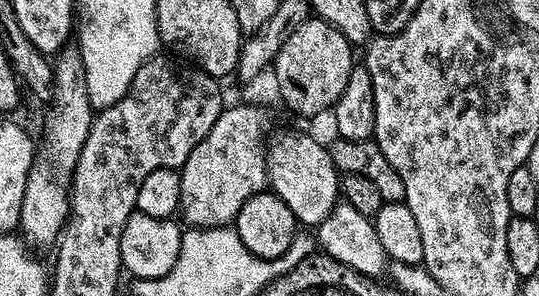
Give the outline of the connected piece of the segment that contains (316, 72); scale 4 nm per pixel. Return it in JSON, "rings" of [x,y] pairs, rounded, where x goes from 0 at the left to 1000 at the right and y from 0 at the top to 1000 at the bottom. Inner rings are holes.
{"rings":[[[573,57],[564,78],[551,84],[536,139],[521,152],[506,216],[518,321],[532,345],[534,368],[555,389],[612,378],[640,301],[640,274],[647,274],[655,223],[651,172],[655,149],[601,64]]]}

